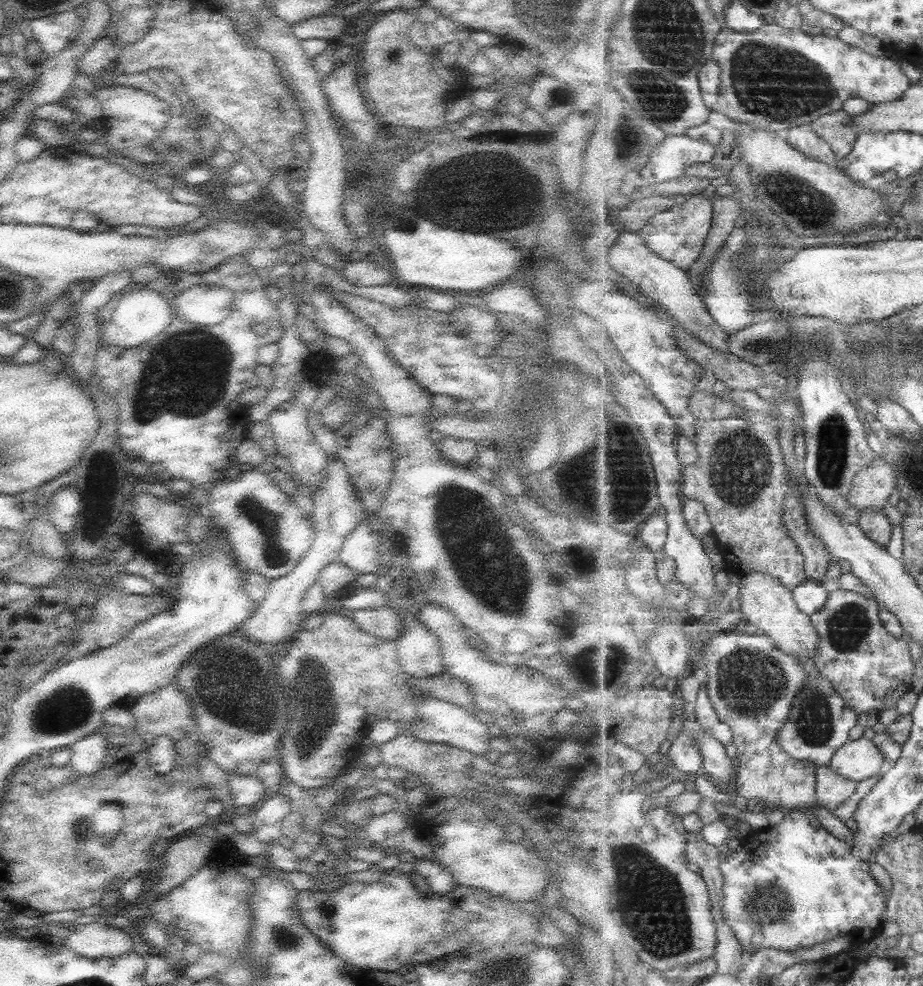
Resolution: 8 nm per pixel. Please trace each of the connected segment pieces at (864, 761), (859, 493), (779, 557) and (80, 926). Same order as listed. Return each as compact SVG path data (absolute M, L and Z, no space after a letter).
M868 734L844 745L835 754L829 767L844 778L858 783L877 774L882 775L886 764L883 752Z
M876 458L871 466L866 466L854 478L851 488L850 503L858 513L868 510L883 510L889 496L896 488L896 474L893 467L883 458Z
M723 418L721 421L705 421L696 425L695 441L699 458L695 464L683 469L682 496L689 500L700 500L706 506L726 568L741 576L753 572L770 574L793 591L807 580L806 559L798 543L790 537L789 527L783 517L789 486L788 469L777 438L779 426L779 422L772 418L767 418L767 422Z
M86 919L76 925L69 924L75 932L65 934L64 944L85 958L117 958L132 950L133 936L123 928L106 925L100 920Z

